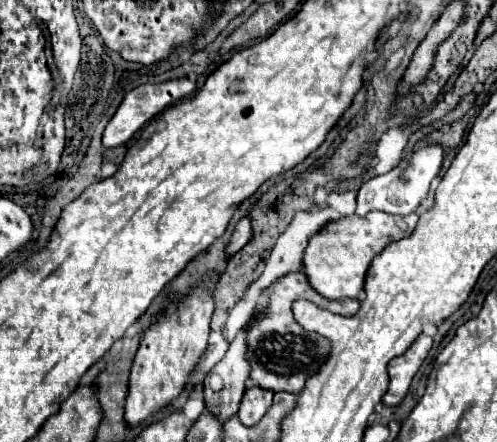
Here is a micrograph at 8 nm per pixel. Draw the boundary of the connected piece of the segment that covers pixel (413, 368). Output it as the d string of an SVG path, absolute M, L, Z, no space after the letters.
M422 332L406 354L394 358L388 364L390 388L388 388L388 392L382 398L382 402L386 406L398 406L404 400L404 396L406 396L408 388L410 388L412 378L416 376L416 372L420 370L422 362L426 360L426 356L428 356L428 352L432 348L432 342L434 342L432 336L428 336L428 334Z

